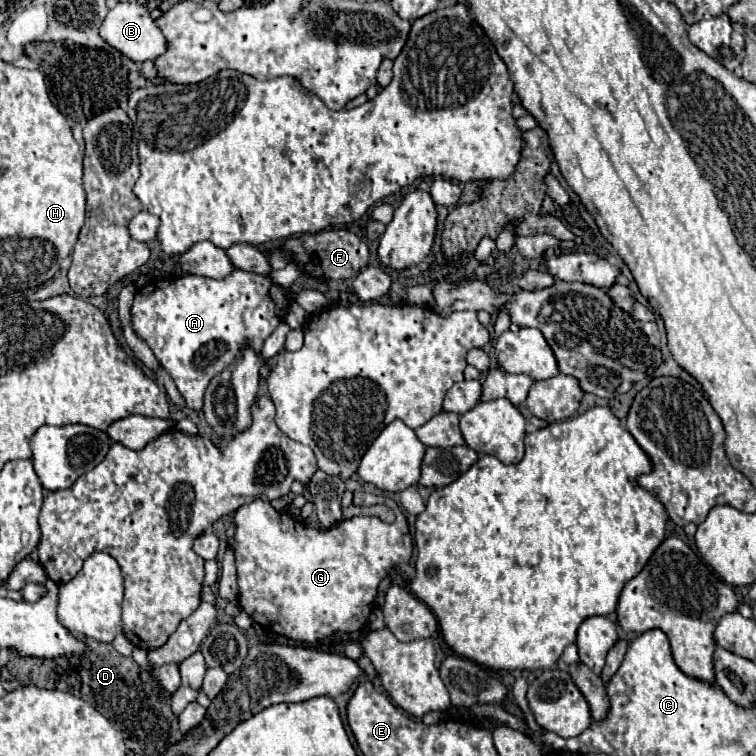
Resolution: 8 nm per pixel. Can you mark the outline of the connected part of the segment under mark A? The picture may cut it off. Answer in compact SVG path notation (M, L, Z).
M288 262L282 270L270 270L268 274L252 274L234 270L222 280L206 278L206 276L180 276L170 282L152 280L146 286L142 286L132 302L130 310L130 322L138 338L142 338L150 350L154 352L160 366L172 376L176 388L184 396L188 408L202 410L204 406L204 392L210 380L226 370L230 362L236 358L236 354L242 348L252 348L256 354L260 354L264 340L278 328L278 324L284 320L286 310L292 302L292 284L298 278L296 264Z

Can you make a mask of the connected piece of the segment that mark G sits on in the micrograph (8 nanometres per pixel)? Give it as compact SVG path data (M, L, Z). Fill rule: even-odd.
M354 492L354 504L360 506L386 504L388 508L394 510L396 520L392 524L386 524L374 516L354 516L350 520L342 520L340 524L328 530L316 530L316 528L304 528L288 512L276 512L270 506L270 502L260 498L236 510L234 548L240 576L238 602L242 610L252 616L252 620L256 620L264 628L270 628L276 634L282 634L298 642L316 642L338 630L358 632L360 628L366 626L372 608L370 602L374 602L380 580L388 576L392 566L410 560L413 537L408 532L406 516L400 512L400 506L392 498L368 492Z

